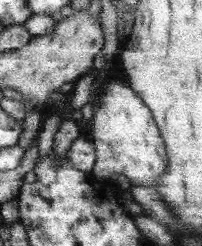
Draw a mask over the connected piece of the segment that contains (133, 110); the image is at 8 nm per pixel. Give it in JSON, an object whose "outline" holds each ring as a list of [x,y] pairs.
{"outline":[[[110,78],[103,84],[100,93],[103,95],[98,96],[101,102],[93,115],[89,132],[98,153],[94,175],[104,181],[115,173],[122,173],[131,185],[158,187],[158,181],[170,167],[170,157],[151,108],[138,96],[127,78]]]}

